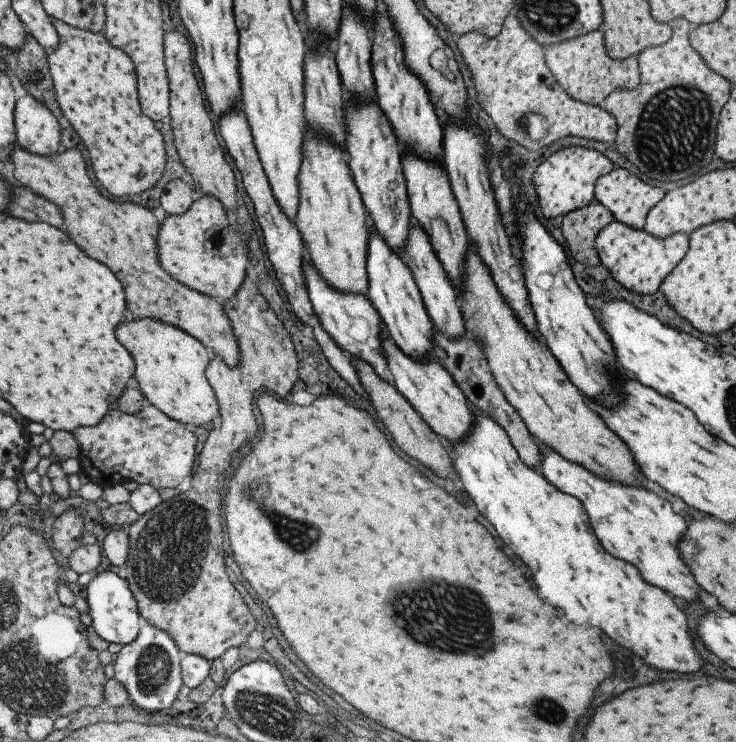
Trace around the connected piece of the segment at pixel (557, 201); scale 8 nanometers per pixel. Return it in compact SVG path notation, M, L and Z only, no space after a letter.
M565 147L542 160L532 173L539 210L549 219L587 206L594 198L597 178L614 169L612 162L600 152L583 147Z

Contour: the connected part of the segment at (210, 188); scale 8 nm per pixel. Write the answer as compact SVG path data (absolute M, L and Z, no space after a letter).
M177 32L164 33L162 53L168 80L168 115L173 134L173 142L180 164L193 179L194 188L204 195L214 196L227 212L234 211L235 178L229 164L223 158L223 150L219 148L217 136L213 132L213 122L205 110L205 100L199 84L193 76L193 62L191 62L191 48L185 36Z

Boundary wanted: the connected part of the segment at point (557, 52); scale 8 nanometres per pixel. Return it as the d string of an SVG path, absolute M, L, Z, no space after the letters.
M600 29L590 33L566 40L565 42L554 44L544 48L544 61L547 68L551 71L557 84L565 91L567 96L573 100L588 104L601 105L602 100L615 89L629 90L639 84L638 62L635 58L618 61L607 56L604 47L604 38Z

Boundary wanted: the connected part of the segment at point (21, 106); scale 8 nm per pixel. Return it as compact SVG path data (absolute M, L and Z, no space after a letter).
M26 93L15 101L13 118L17 146L34 155L49 156L59 152L59 123L34 96Z

